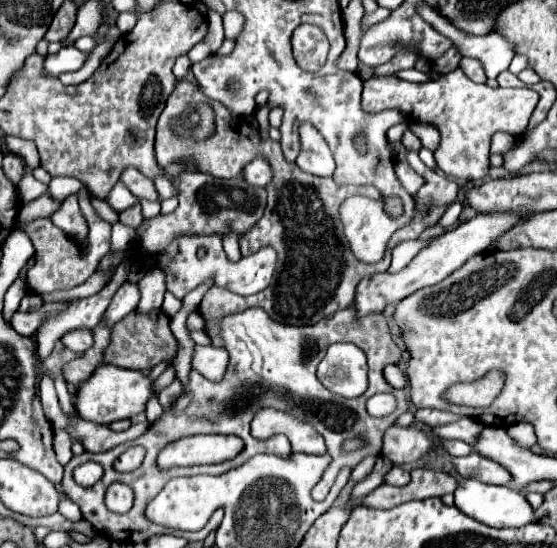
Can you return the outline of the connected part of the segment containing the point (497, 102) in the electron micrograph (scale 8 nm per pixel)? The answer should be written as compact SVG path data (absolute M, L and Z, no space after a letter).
M461 68L423 84L407 82L395 76L379 76L369 78L363 86L363 110L367 114L399 108L407 120L435 126L441 134L439 150L435 150L439 168L445 174L467 180L477 180L487 174L491 136L495 132L507 132L513 138L519 138L525 132L535 107L536 92L531 88L491 88L487 84L475 84L463 74Z

